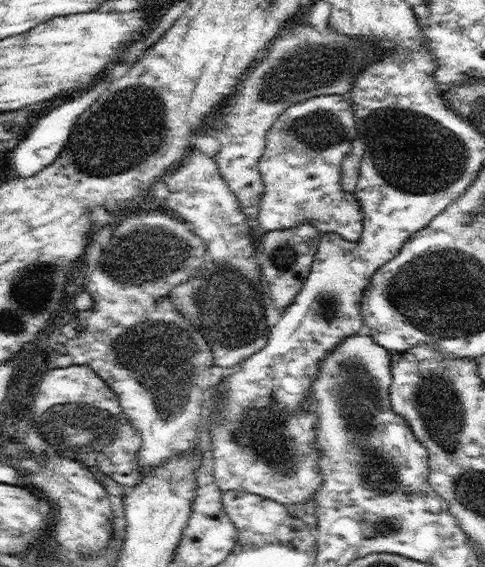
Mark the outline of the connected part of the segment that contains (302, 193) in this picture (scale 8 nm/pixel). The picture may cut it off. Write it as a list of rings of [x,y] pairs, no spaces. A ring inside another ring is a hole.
[[[319,95],[303,103],[295,103],[293,107],[279,113],[267,131],[265,151],[259,157],[257,165],[263,183],[263,193],[257,213],[257,233],[265,235],[269,231],[285,231],[301,223],[311,223],[313,227],[317,227],[319,235],[333,233],[349,243],[357,243],[363,233],[363,213],[355,195],[343,191],[341,187],[341,163],[349,155],[355,139],[357,139],[357,129],[355,129],[351,99],[343,95]]]

